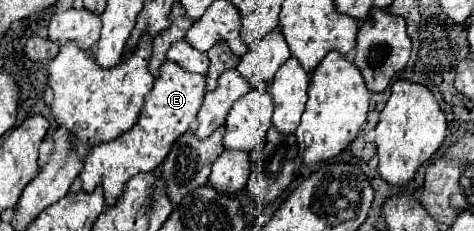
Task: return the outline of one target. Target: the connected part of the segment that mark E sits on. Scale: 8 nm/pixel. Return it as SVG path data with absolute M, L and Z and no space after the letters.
M165 61L161 65L159 79L155 81L153 89L145 99L143 111L135 127L123 133L121 137L117 137L115 141L89 149L89 153L85 155L85 165L81 171L83 189L91 193L95 187L103 187L105 203L113 207L117 199L123 195L125 183L137 173L143 173L143 171L151 173L153 169L157 169L165 161L177 137L181 137L185 131L191 129L197 117L197 111L203 103L203 95L205 95L205 75L183 71L177 63Z

